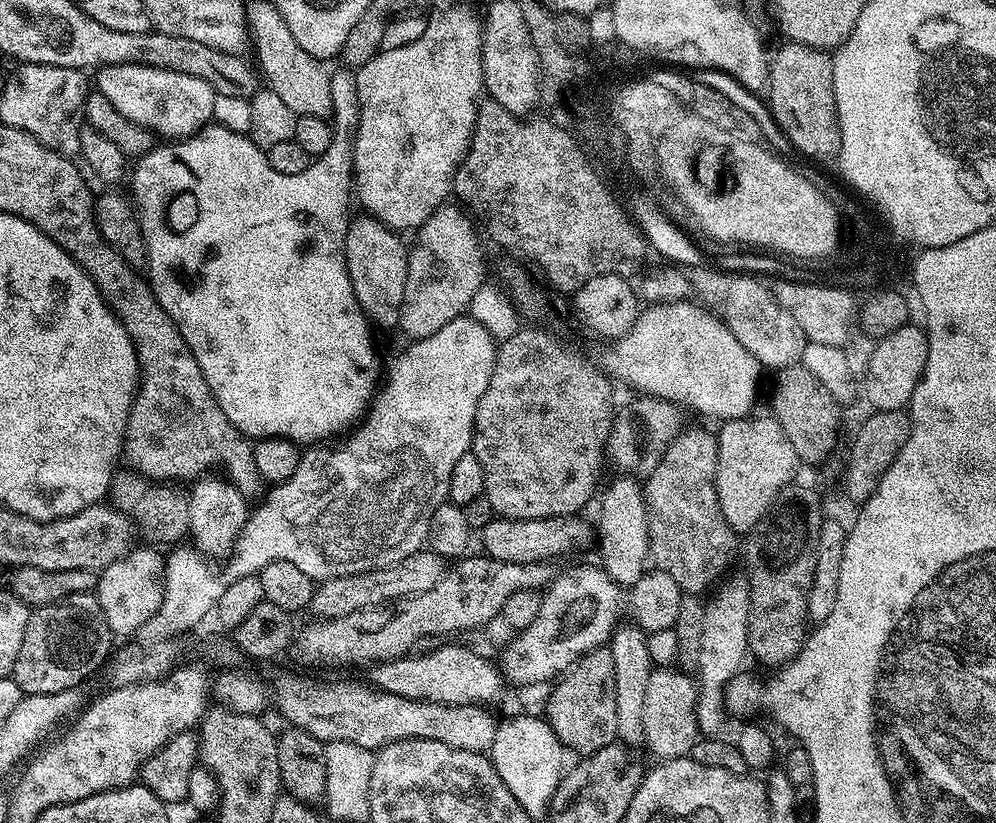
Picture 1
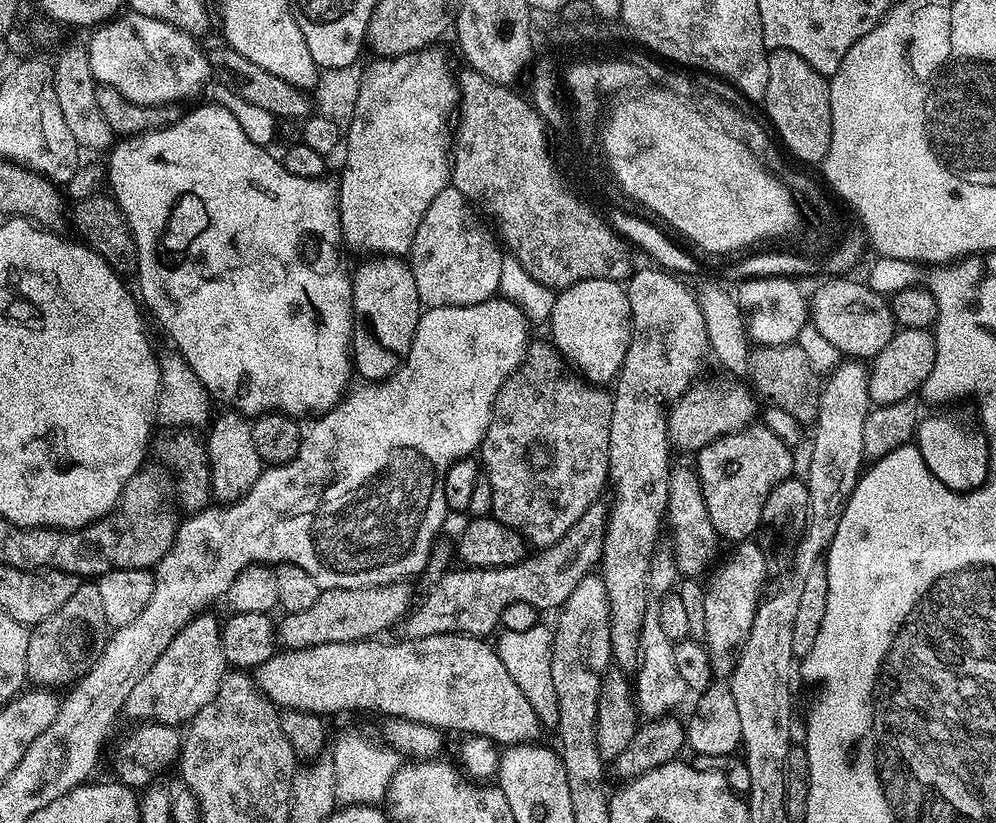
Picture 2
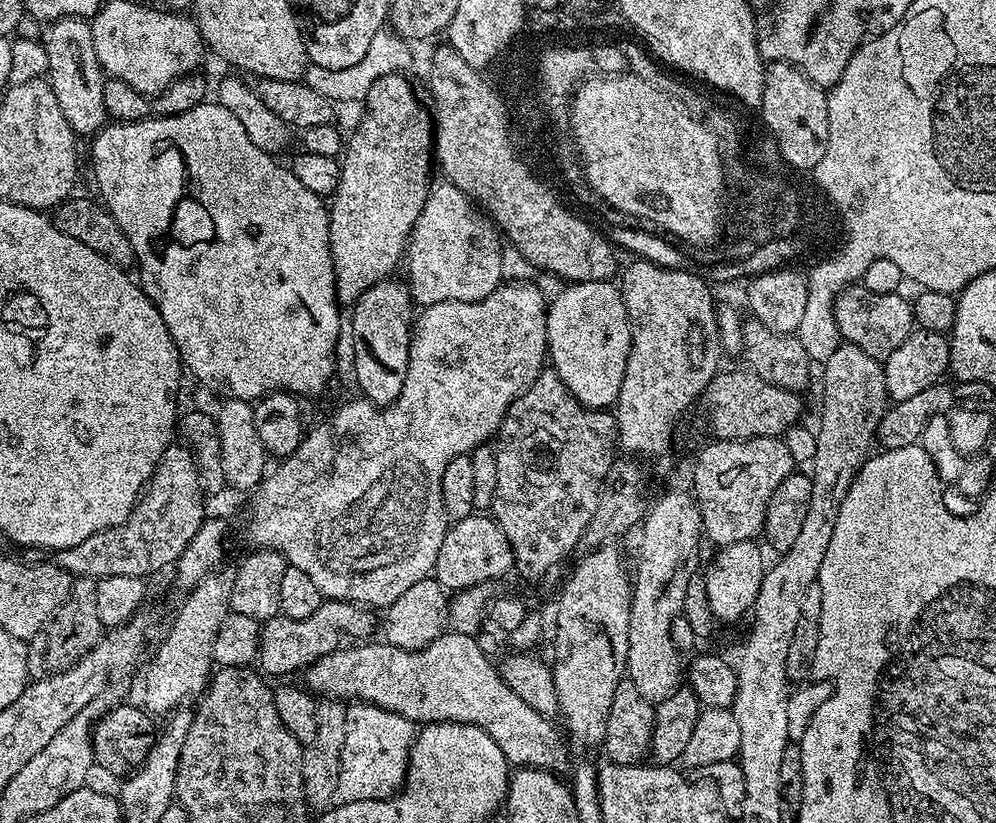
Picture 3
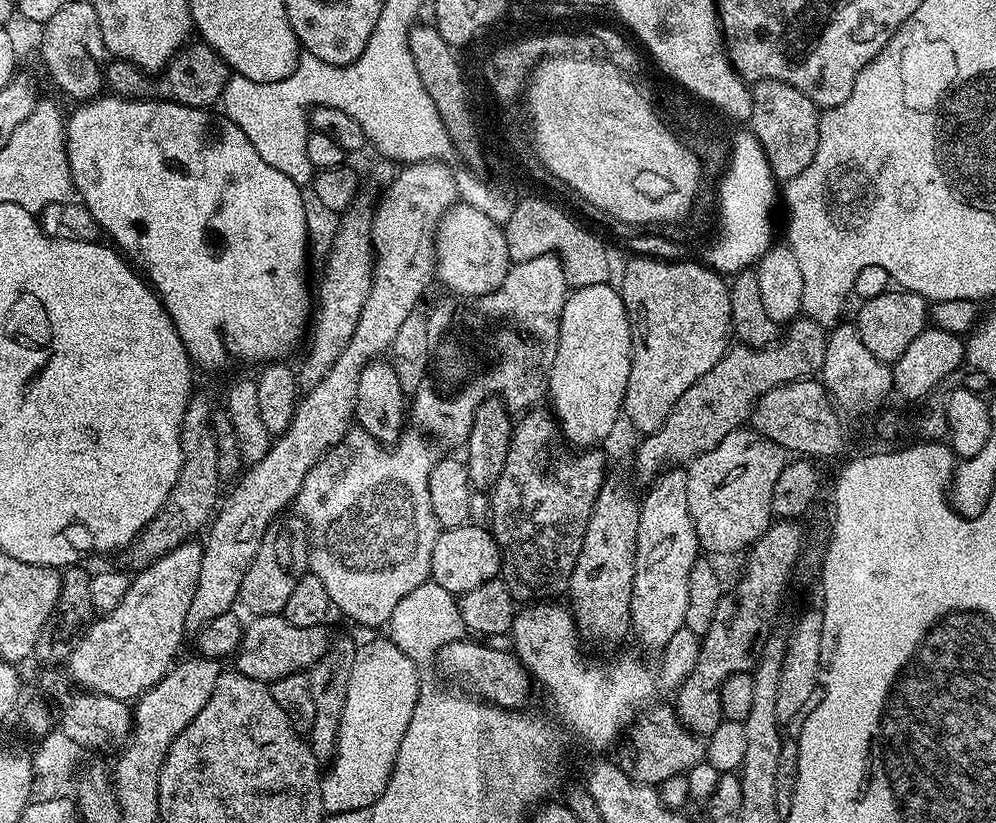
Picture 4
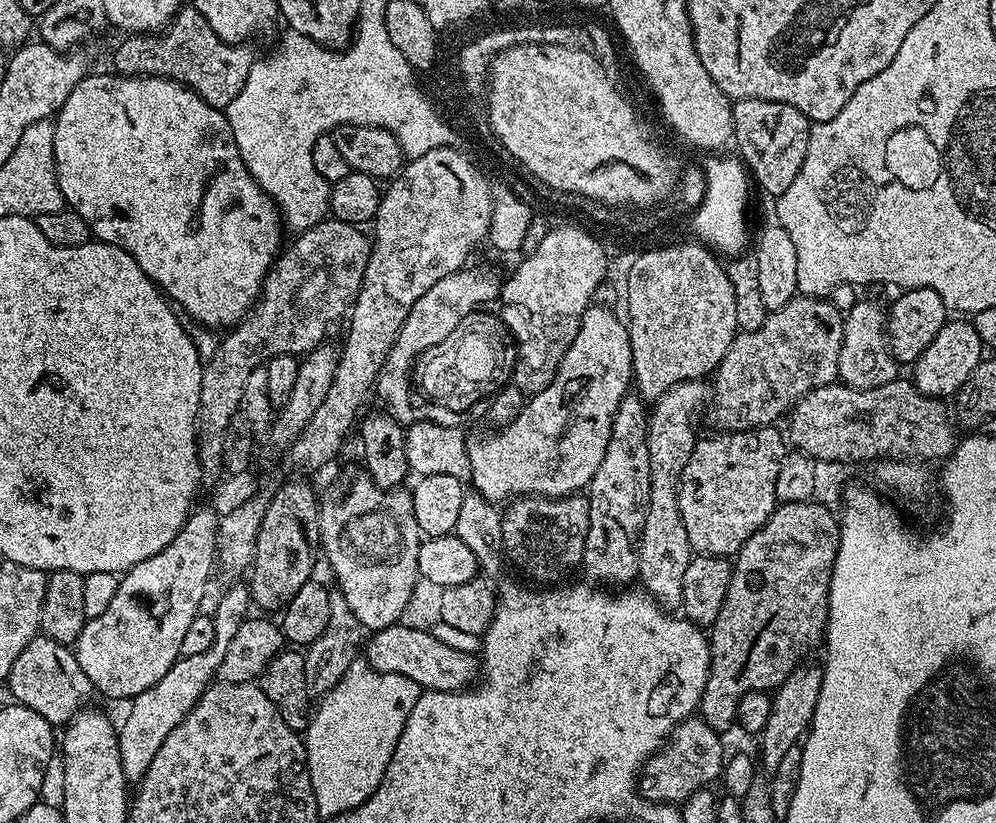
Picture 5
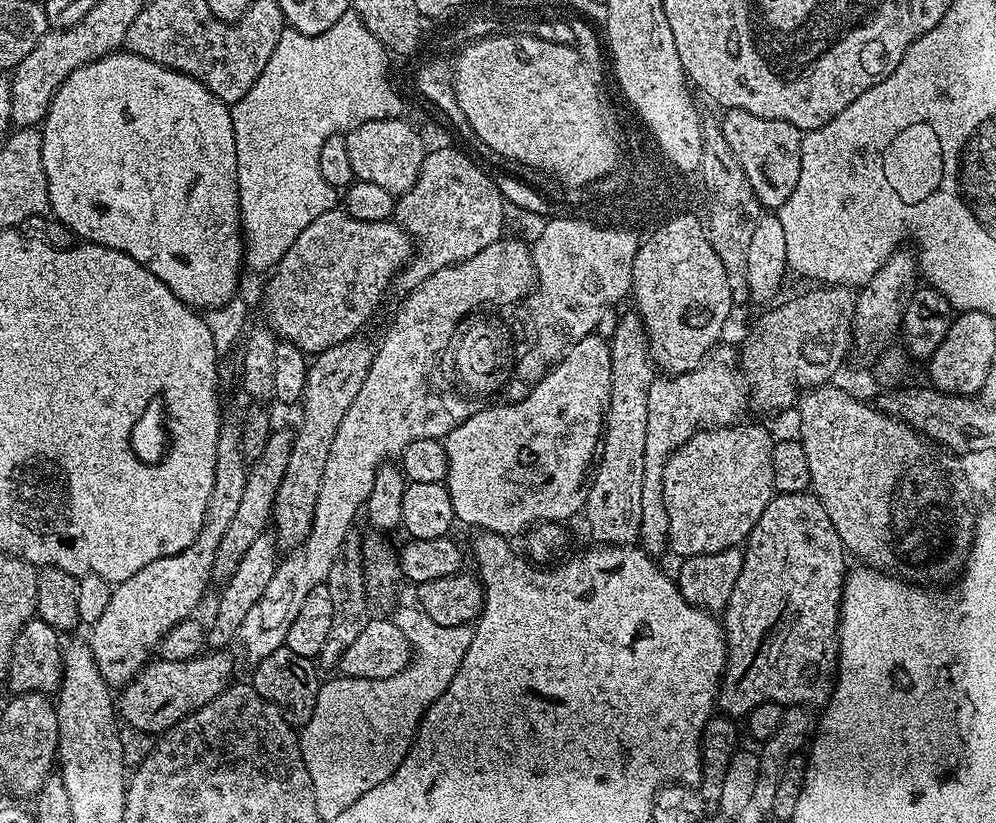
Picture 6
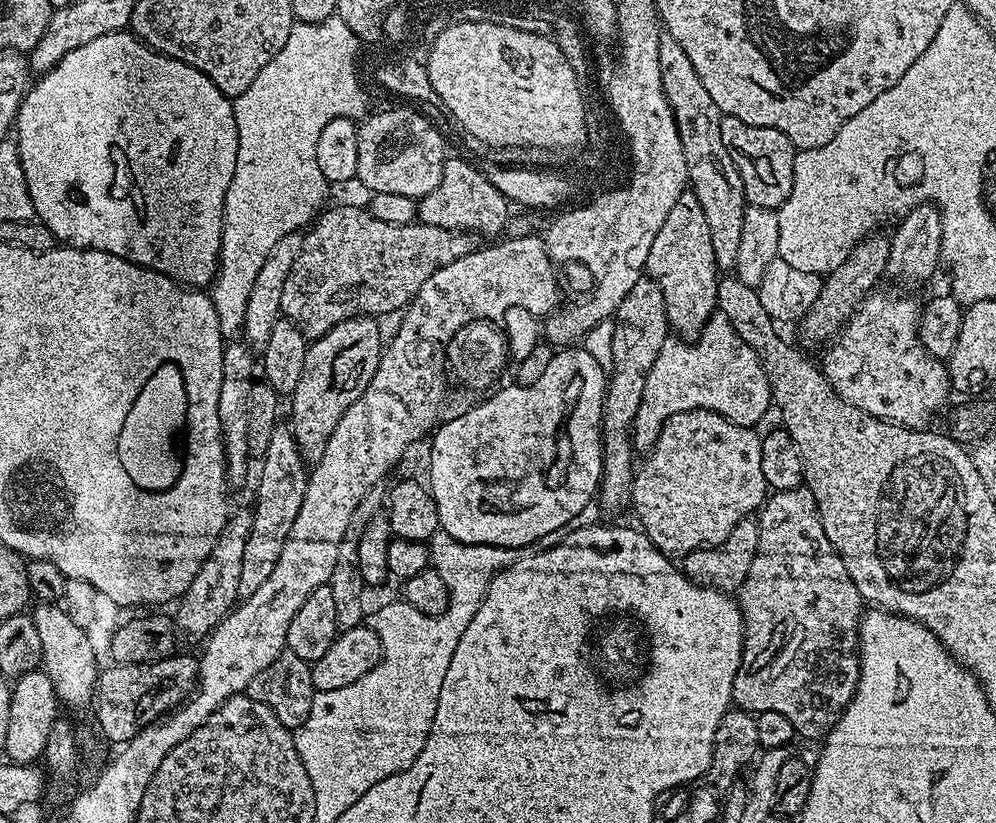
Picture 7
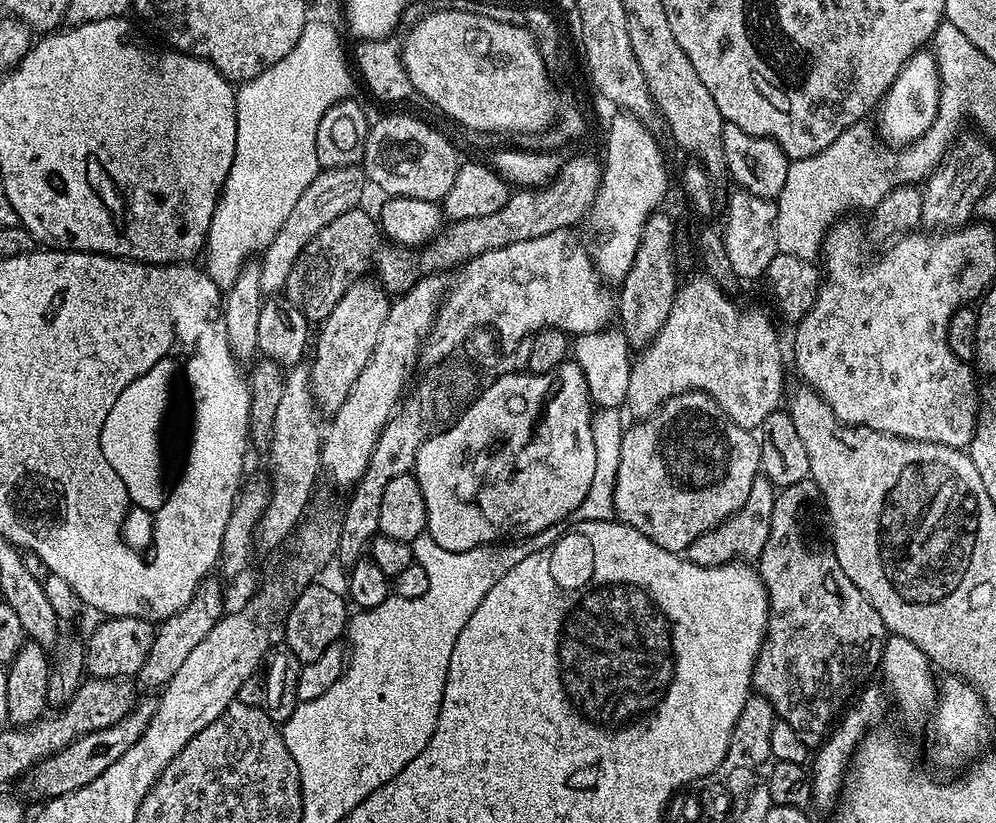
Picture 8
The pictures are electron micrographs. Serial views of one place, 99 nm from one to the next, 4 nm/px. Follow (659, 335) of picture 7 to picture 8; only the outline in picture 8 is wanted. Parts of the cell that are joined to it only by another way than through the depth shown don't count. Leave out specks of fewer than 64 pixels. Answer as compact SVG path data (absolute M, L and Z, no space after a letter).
M664 210L653 212L642 230L638 254L634 254L634 262L626 278L618 285L618 328L628 340L629 349L644 349L656 337L658 330L662 330L666 318L670 318L678 287L676 252L672 249L675 240L676 228L671 218Z

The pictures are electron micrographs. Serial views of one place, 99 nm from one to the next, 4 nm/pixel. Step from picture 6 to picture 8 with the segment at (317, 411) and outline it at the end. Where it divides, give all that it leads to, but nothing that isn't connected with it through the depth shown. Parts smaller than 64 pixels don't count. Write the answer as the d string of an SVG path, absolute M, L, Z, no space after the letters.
M361 278L353 282L342 298L338 298L338 306L334 306L319 325L320 333L314 336L308 373L316 407L321 413L331 414L339 410L350 390L354 390L358 374L362 374L366 362L370 362L370 354L374 354L374 345L378 343L382 322L386 322L389 303L389 293L375 279Z

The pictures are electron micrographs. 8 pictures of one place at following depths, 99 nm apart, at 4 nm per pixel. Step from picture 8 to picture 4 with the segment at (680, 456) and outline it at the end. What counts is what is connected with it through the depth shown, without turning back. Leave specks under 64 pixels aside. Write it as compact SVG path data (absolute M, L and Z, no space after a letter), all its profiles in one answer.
M737 430L687 465L690 518L705 553L743 553L764 535L774 520L774 482L778 482L785 463L784 449L770 438L751 430Z

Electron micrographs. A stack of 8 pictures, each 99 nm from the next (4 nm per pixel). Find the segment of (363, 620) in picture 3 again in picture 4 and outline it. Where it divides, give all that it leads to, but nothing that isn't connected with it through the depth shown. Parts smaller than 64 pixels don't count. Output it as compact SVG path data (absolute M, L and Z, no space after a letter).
M283 615L258 616L249 621L244 624L244 633L234 653L235 671L246 674L246 678L254 678L261 680L266 685L271 685L272 681L278 678L286 678L295 672L311 669L312 665L318 662L318 658L322 658L322 654L326 654L329 650L330 635L328 636L327 627L294 626L290 621L284 619Z

